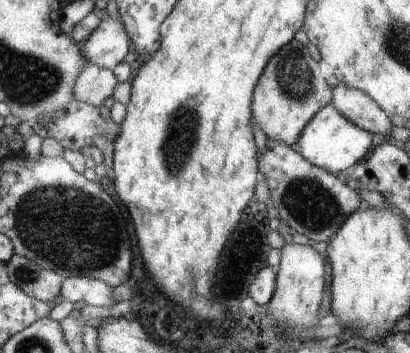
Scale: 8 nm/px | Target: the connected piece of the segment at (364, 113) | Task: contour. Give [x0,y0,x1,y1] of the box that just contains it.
[332,82,394,136]

